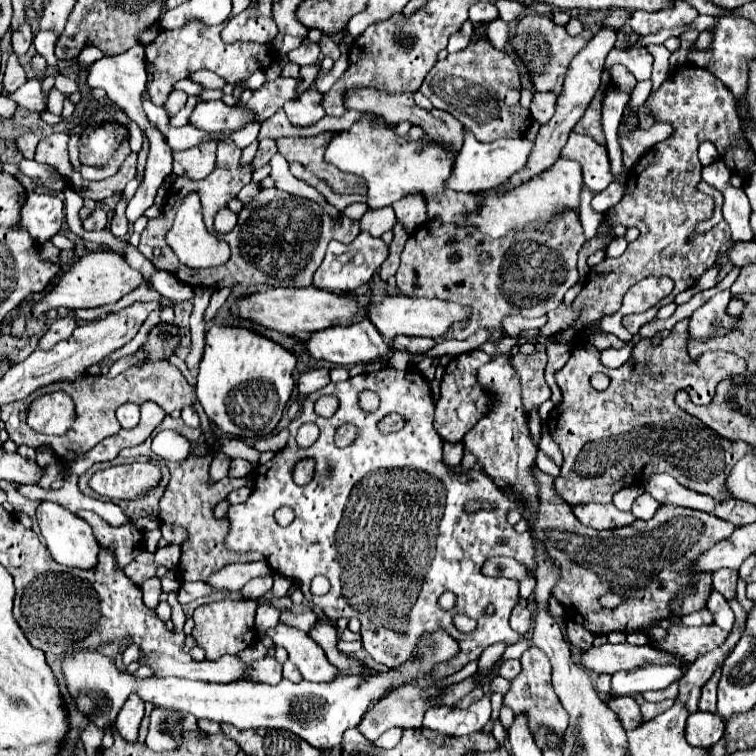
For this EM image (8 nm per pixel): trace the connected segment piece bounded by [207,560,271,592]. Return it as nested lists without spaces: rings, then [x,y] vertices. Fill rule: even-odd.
[[[265,560],[247,562],[247,564],[231,564],[231,566],[225,566],[223,570],[219,570],[217,574],[213,574],[207,584],[213,588],[225,588],[225,590],[235,592],[235,590],[241,590],[253,578],[267,576],[269,572],[271,572],[271,568],[269,568],[269,564],[265,564]]]

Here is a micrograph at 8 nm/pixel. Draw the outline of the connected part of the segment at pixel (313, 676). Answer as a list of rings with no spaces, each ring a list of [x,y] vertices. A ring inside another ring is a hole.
[[[279,622],[274,628],[267,630],[267,636],[273,638],[275,646],[283,646],[289,654],[289,660],[299,668],[305,680],[325,682],[337,674],[337,668],[329,664],[323,650],[311,636],[295,626]]]

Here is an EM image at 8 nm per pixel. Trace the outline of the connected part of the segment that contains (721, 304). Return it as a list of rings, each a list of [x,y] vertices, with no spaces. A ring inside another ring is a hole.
[[[725,290],[715,294],[699,310],[695,310],[689,322],[689,340],[707,342],[713,336],[725,336],[725,332],[735,330],[739,316],[727,314],[729,300],[730,290]]]

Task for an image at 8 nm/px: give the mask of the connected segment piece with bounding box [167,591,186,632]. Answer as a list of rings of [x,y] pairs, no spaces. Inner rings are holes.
[[[177,591],[169,593],[167,599],[172,609],[171,620],[174,624],[174,632],[182,631],[186,621],[186,616],[184,614],[182,605],[177,601],[177,594]]]

